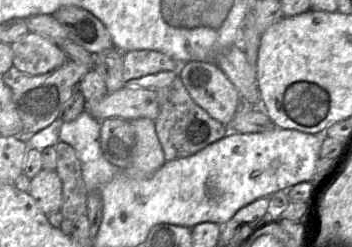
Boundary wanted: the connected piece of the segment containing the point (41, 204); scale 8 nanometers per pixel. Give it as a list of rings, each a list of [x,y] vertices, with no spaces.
[[[42,169],[30,180],[28,194],[45,215],[61,209],[62,183],[55,171]]]

